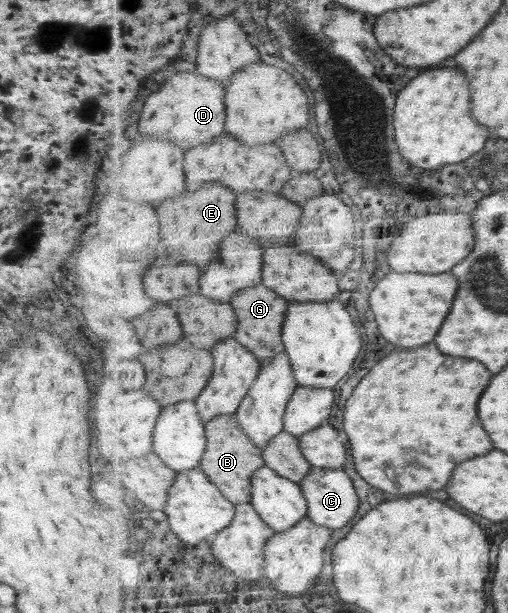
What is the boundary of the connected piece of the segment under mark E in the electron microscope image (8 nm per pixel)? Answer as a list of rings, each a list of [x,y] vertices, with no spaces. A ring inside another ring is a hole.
[[[207,183],[207,187],[197,193],[167,199],[163,207],[159,207],[159,215],[163,225],[163,243],[167,245],[169,257],[207,267],[221,255],[221,241],[237,229],[237,213],[237,193],[221,183]]]

